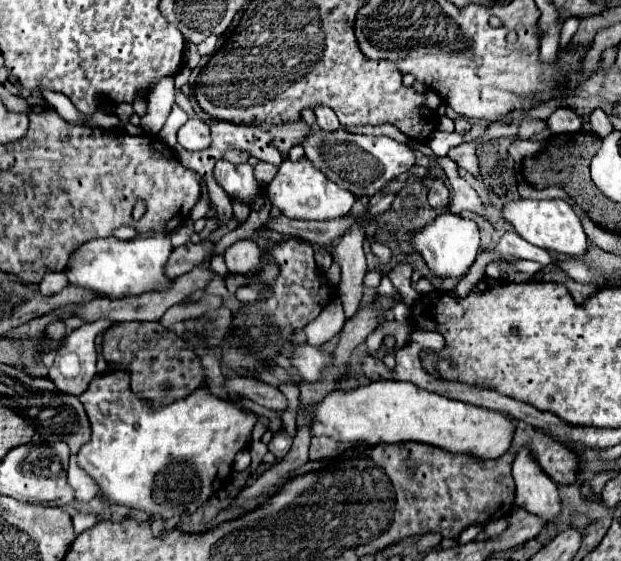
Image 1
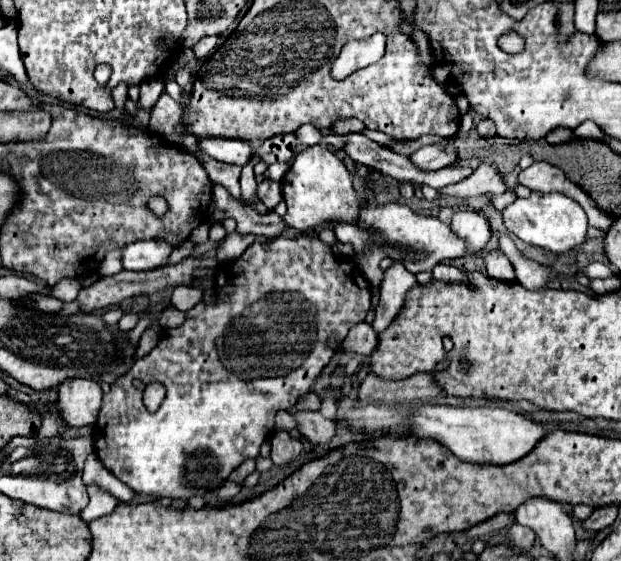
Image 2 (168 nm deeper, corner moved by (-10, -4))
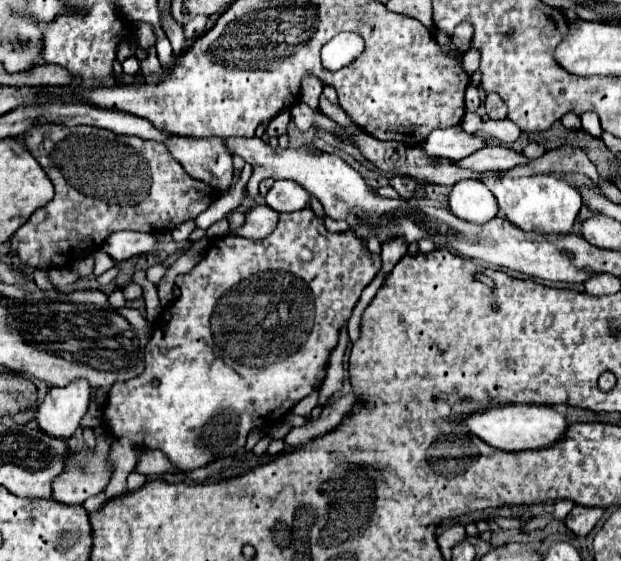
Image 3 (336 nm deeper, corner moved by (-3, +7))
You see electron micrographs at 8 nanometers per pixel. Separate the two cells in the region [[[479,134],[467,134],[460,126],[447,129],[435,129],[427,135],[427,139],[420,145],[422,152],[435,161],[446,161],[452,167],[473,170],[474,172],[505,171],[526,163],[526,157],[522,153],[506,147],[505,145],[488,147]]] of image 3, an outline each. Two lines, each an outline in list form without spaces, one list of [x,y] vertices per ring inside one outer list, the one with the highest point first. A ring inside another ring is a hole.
[[[460,126],[435,129],[420,145],[422,152],[435,161],[459,160],[477,152],[486,145],[479,134],[467,134]]]
[[[485,145],[466,158],[446,160],[452,167],[469,169],[474,172],[505,171],[519,164],[524,164],[526,161],[527,159],[522,156],[522,153],[515,152],[505,145],[494,147]]]

